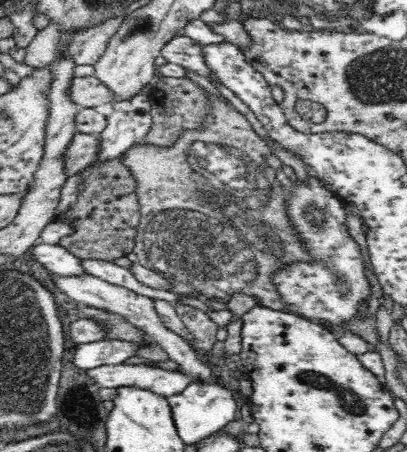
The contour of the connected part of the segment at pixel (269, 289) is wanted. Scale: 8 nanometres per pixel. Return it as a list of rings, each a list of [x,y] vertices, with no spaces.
[[[204,89],[204,95],[208,97],[208,114],[202,118],[202,126],[198,128],[187,128],[185,132],[170,146],[150,145],[146,142],[138,142],[132,145],[126,152],[120,154],[120,163],[128,167],[128,171],[132,173],[134,181],[136,181],[136,199],[140,205],[140,221],[134,236],[134,248],[132,252],[137,256],[137,262],[145,268],[157,271],[159,275],[170,281],[168,291],[178,294],[179,298],[176,304],[183,304],[183,298],[194,298],[206,302],[207,299],[221,301],[225,304],[233,294],[244,293],[256,299],[256,304],[270,307],[274,310],[291,312],[289,308],[282,302],[281,294],[277,291],[273,278],[276,272],[284,268],[288,264],[304,262],[312,264],[317,262],[309,251],[306,249],[301,236],[293,227],[289,216],[286,214],[288,204],[288,193],[284,191],[284,187],[276,177],[277,170],[273,169],[267,163],[267,156],[272,154],[270,145],[256,135],[250,126],[248,119],[240,113],[228,99],[223,96],[216,96]]]

